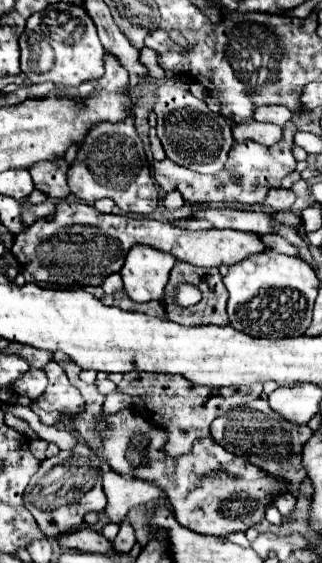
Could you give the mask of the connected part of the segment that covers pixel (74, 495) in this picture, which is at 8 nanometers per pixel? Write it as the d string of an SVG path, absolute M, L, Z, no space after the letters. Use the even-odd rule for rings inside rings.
M78 443L70 451L60 451L58 455L42 461L40 469L34 475L32 485L28 485L24 493L24 503L26 509L32 511L36 517L42 533L48 539L58 537L58 533L66 533L72 529L80 529L84 513L86 511L102 511L106 505L106 495L102 491L102 471L100 471L100 459L98 455L86 447L84 443ZM92 473L92 477L90 477ZM58 475L58 481L52 485L46 485L46 477ZM44 493L44 497L40 497ZM44 505L58 505L54 509L48 509Z

